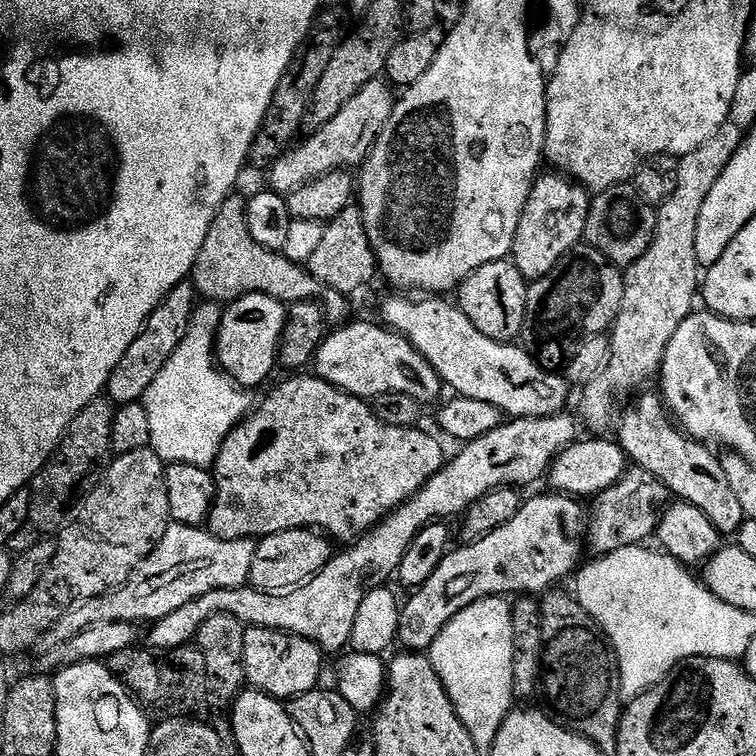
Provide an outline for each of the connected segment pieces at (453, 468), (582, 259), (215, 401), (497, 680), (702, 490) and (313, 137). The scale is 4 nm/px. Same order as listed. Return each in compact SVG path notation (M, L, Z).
M567 411L558 412L554 416L525 416L512 418L502 422L490 434L482 434L482 438L469 440L463 445L464 448L456 457L449 459L430 482L426 482L404 504L399 504L393 512L388 513L380 523L364 533L355 542L349 543L345 552L337 551L323 570L307 584L301 584L299 588L278 596L271 596L251 586L243 588L223 588L210 594L202 594L194 602L186 602L186 606L178 606L174 614L166 614L166 618L155 621L148 632L149 649L157 652L173 652L176 648L191 645L199 633L199 628L211 617L224 613L232 615L240 620L242 625L254 628L273 628L275 632L288 632L291 636L301 636L320 648L321 653L336 652L340 654L352 643L352 631L354 630L354 618L358 616L358 606L362 604L362 598L369 590L379 588L389 583L390 578L397 575L397 568L402 562L407 548L415 540L428 524L433 522L447 521L447 516L459 517L467 512L474 502L478 502L488 492L494 492L497 488L509 486L521 486L520 484L532 484L536 479L543 477L551 467L552 461L562 450L566 450L578 439L575 415L568 416Z
M587 246L567 252L550 274L529 287L526 314L519 334L524 351L530 353L547 372L563 369L581 341L611 329L622 306L623 293L621 269L609 264L601 252Z
M200 302L193 307L192 317L174 354L162 366L158 378L150 382L144 391L143 406L150 426L150 447L168 464L193 464L199 468L215 465L216 455L232 429L248 415L253 407L249 393L235 384L216 363L216 327L220 325L221 305L216 302Z
M488 596L459 612L430 649L432 665L477 750L492 747L502 722L514 708L511 617L512 604L505 597Z
M655 391L640 396L619 417L620 429L615 439L625 456L635 467L646 470L668 487L677 501L694 506L719 530L721 537L732 538L744 525L742 502L726 482L726 470L720 465L721 457L711 452L707 443L693 440L670 419L670 413Z
M383 79L372 80L362 86L362 90L358 90L358 94L354 94L354 98L350 98L350 102L346 102L346 106L342 106L342 110L338 110L338 114L334 114L334 118L330 118L326 126L305 135L305 140L300 145L297 143L291 150L272 161L266 172L272 183L269 184L271 191L287 194L311 180L317 180L327 172L352 170L363 164L380 133L380 127L388 121L388 116L392 113L394 92L392 96L391 91L393 89Z

